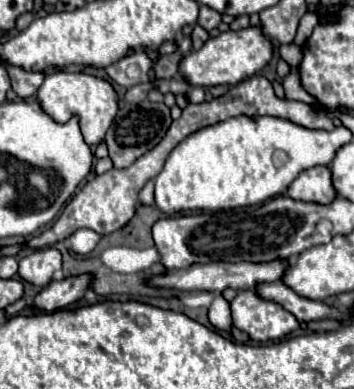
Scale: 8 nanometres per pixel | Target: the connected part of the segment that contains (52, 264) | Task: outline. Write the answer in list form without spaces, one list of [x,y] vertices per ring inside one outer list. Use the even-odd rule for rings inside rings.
[[[47,247],[47,249],[37,249],[27,257],[21,257],[17,275],[23,281],[29,281],[31,285],[45,287],[51,281],[53,273],[59,269],[61,269],[61,253],[53,247]]]

